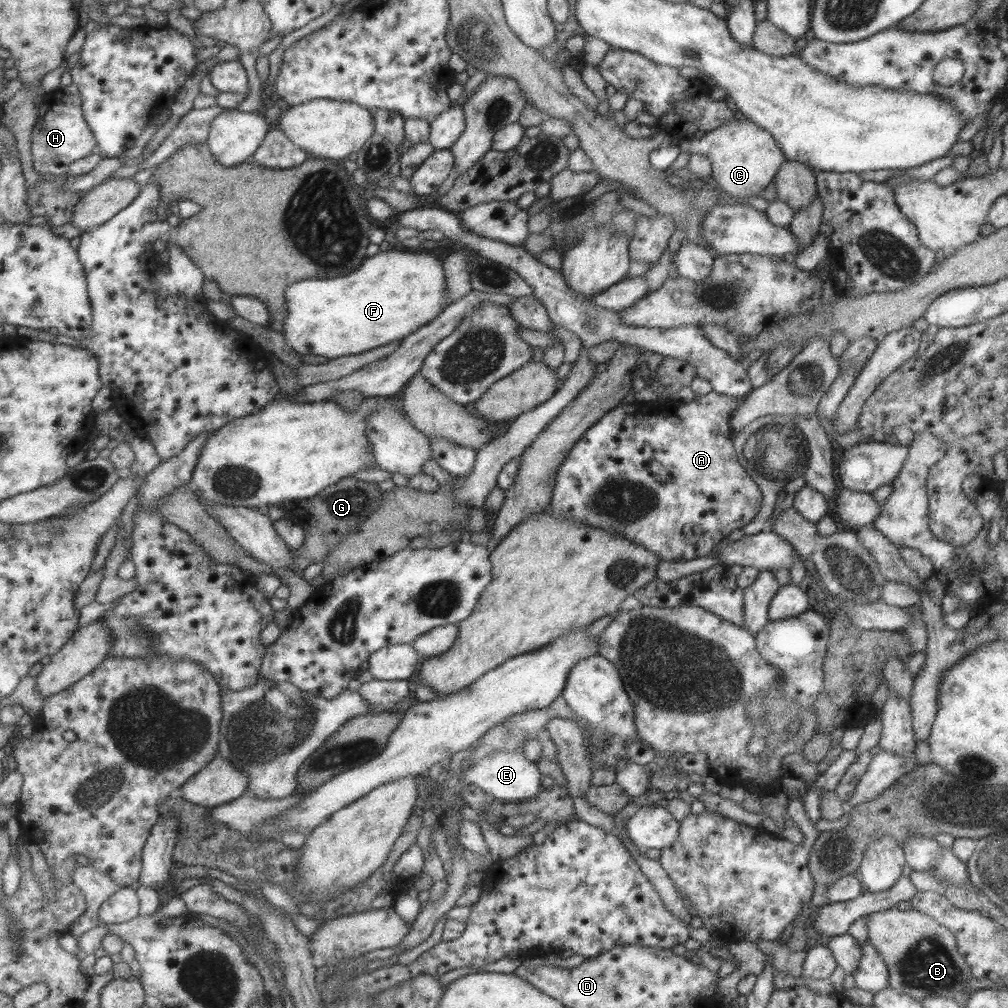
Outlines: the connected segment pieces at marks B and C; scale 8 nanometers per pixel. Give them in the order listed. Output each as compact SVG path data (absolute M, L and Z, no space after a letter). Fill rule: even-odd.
M896 907L867 915L865 926L867 927L868 943L875 948L877 954L885 963L889 988L893 988L896 992L905 994L917 1001L929 997L954 1000L963 994L965 986L972 978L970 968L965 959L959 954L953 934L945 929L945 926L940 926L935 920L919 913L918 910L901 911Z
M733 119L701 138L684 142L684 146L687 152L701 153L709 159L711 179L728 197L735 198L757 197L759 192L773 181L785 159L773 137L748 119Z

